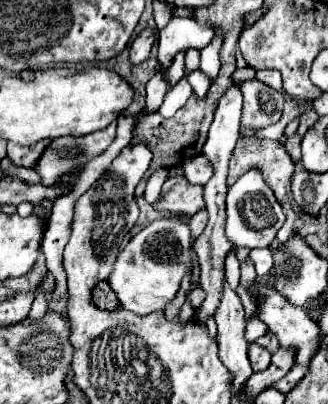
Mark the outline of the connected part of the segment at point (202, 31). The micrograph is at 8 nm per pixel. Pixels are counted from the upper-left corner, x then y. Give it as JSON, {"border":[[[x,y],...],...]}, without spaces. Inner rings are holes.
{"border":[[[172,18],[170,24],[160,30],[160,48],[158,60],[168,68],[172,64],[172,56],[188,46],[206,46],[214,38],[212,26],[202,26],[194,20],[186,18]]]}

